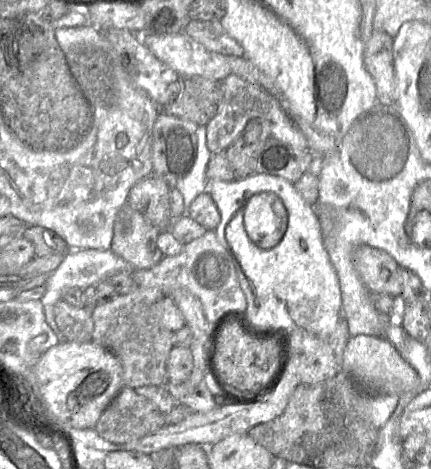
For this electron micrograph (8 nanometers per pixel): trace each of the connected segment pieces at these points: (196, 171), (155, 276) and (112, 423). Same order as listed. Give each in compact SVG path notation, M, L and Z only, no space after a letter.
M198 125L196 134L197 155L193 167L185 176L179 178L174 183L174 187L177 188L183 196L186 213L192 201L199 194L207 191L209 186L206 169L211 158L211 151L207 147L206 125Z
M215 229L207 230L203 236L184 243L179 254L162 257L156 266L134 270L131 275L135 288L136 286L159 288L165 296L170 297L178 288L190 291L199 298L209 325L228 311L246 313L246 297L239 284L235 265L227 250L219 243Z
M123 387L103 411L93 429L108 442L125 444L153 434L165 425L166 415L154 403L137 394L134 389Z

